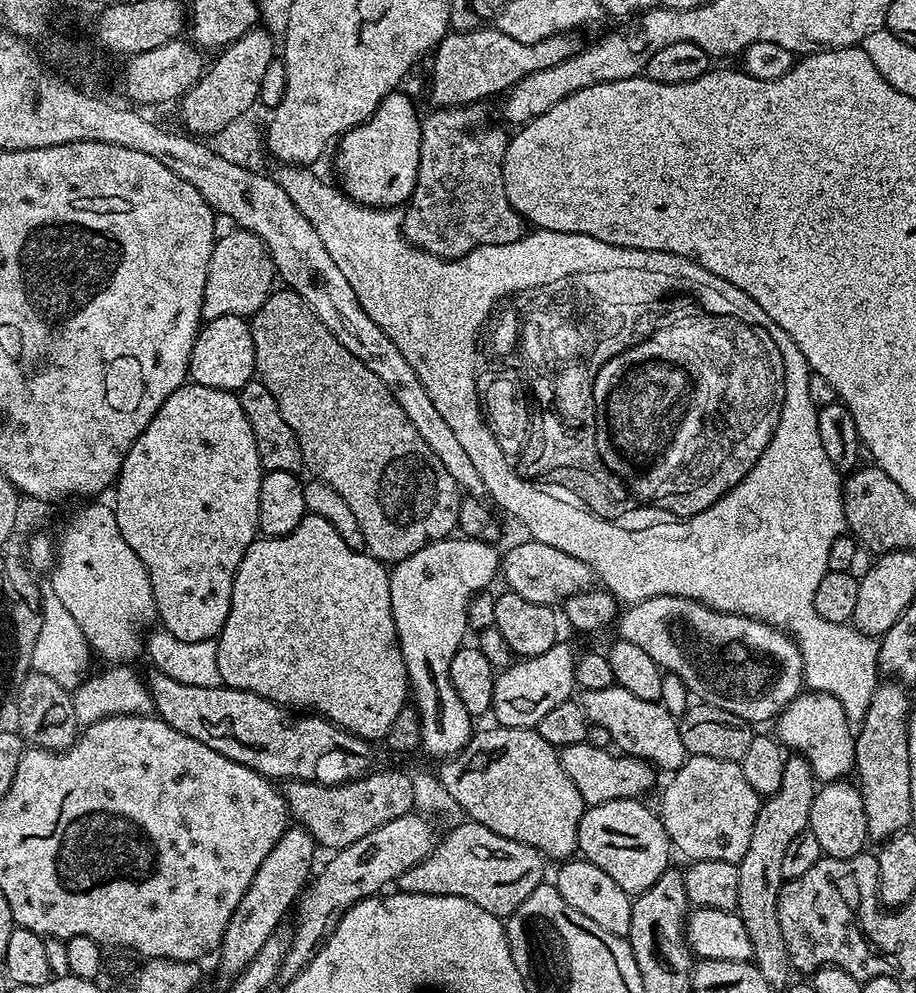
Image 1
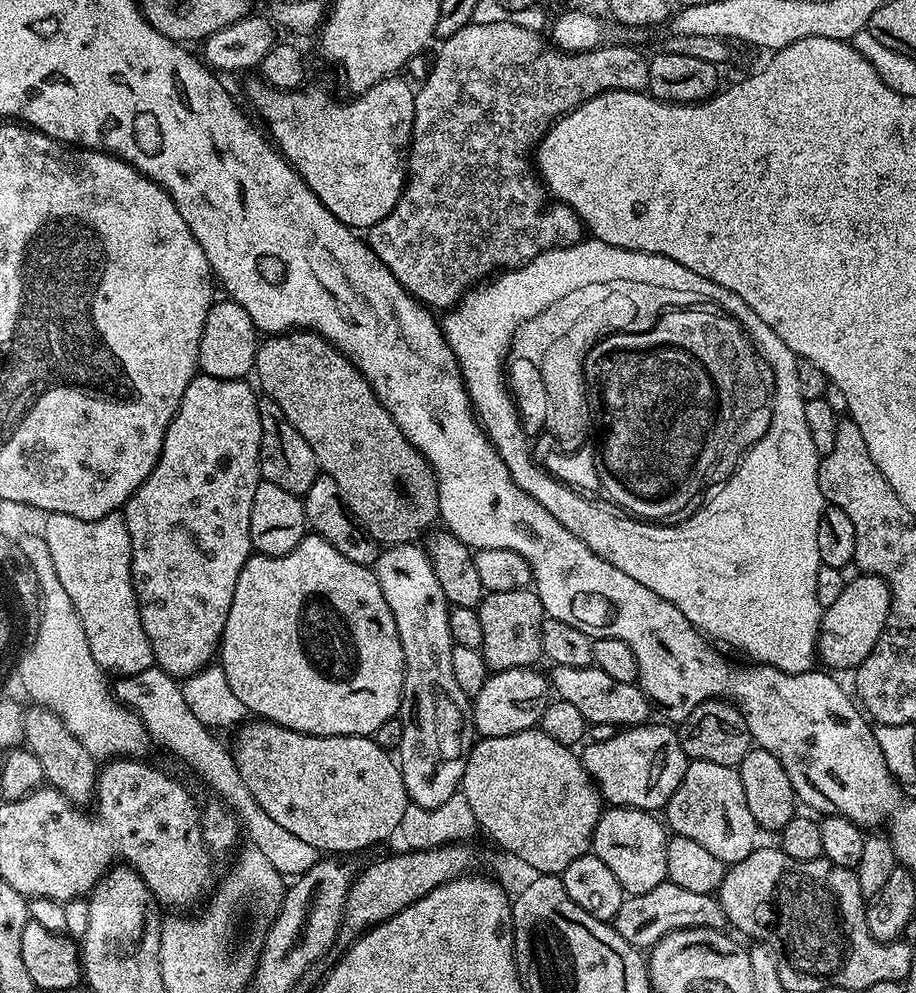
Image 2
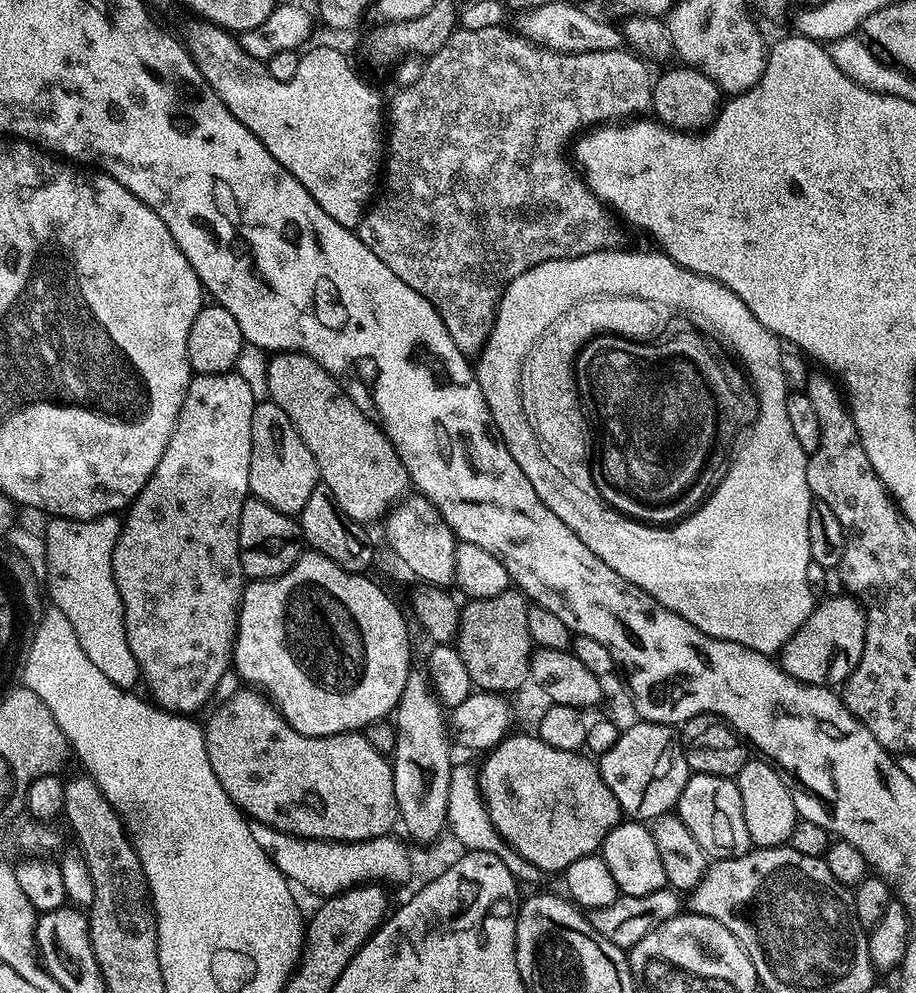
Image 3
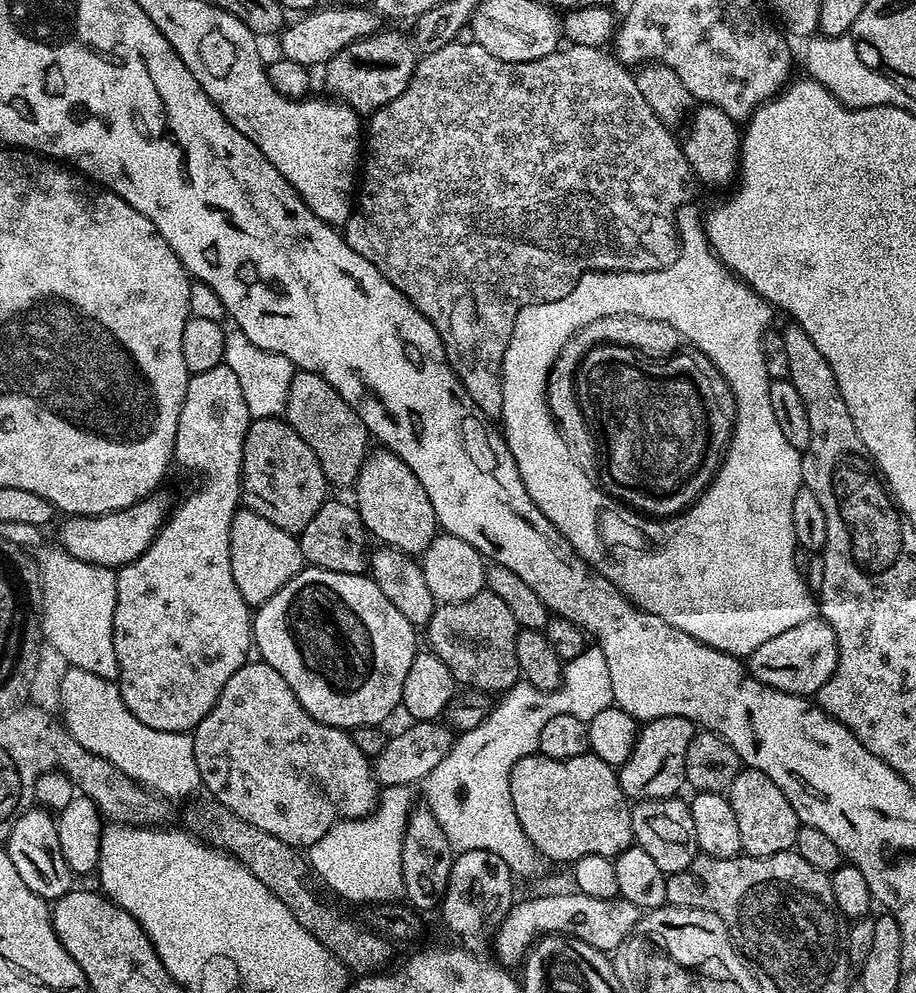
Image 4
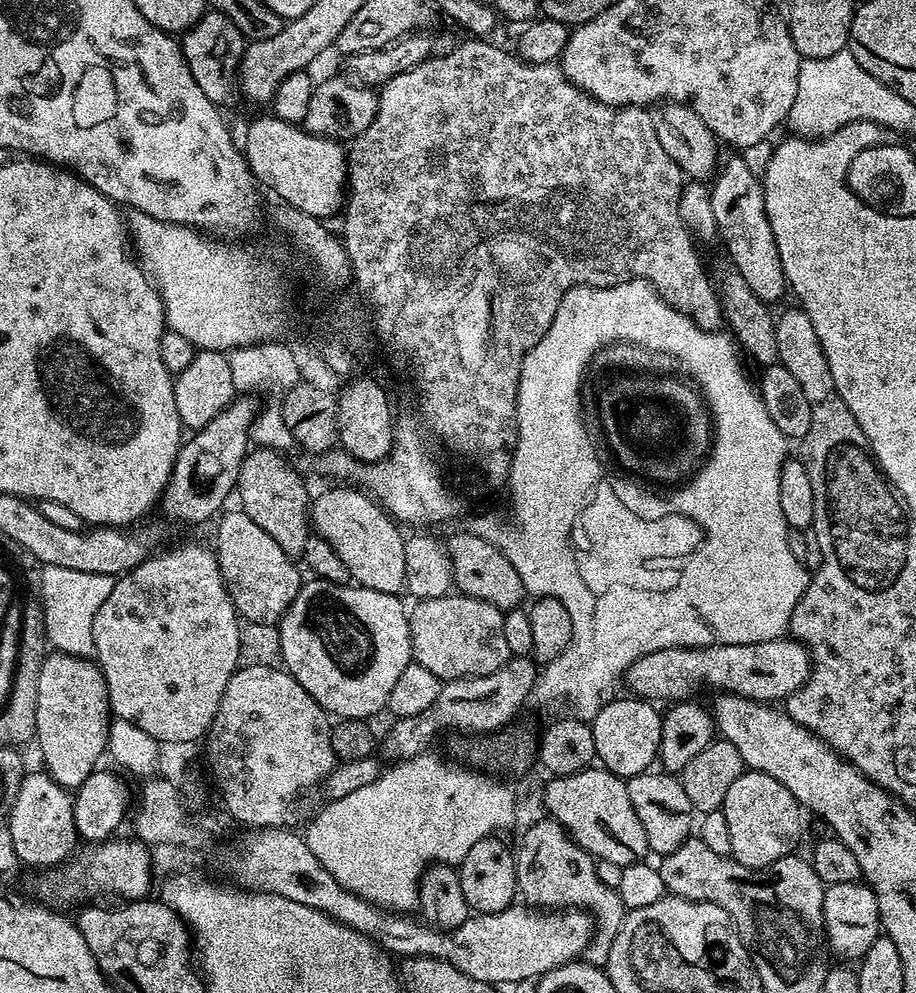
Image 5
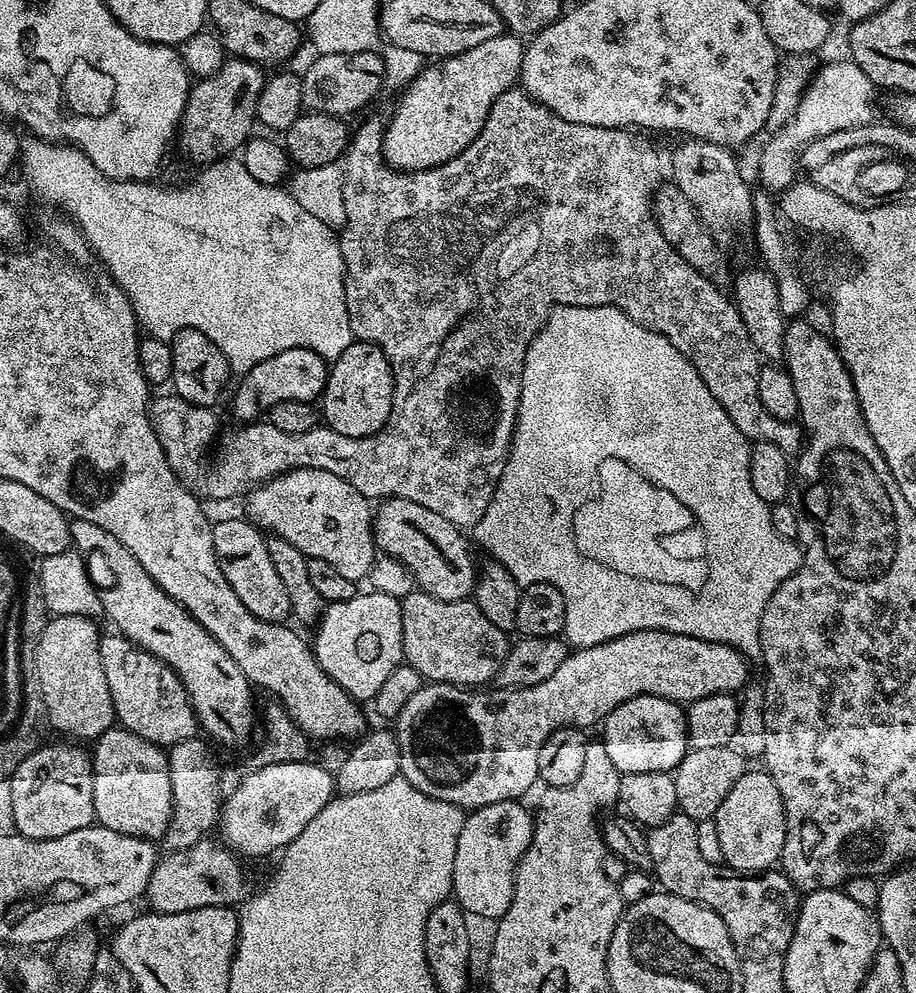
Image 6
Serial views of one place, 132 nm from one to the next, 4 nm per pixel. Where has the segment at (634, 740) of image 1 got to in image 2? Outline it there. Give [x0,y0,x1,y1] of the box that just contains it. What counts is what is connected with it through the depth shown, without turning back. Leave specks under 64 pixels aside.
[550,666,650,726]

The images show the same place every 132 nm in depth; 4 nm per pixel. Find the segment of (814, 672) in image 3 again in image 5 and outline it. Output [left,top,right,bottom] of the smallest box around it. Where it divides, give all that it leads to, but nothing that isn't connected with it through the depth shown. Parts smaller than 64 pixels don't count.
[626,638,812,702]

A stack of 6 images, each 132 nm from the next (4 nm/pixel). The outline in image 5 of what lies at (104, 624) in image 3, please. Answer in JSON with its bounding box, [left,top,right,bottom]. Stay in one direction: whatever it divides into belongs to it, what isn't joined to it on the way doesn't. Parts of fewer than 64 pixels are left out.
[38,564,113,657]

